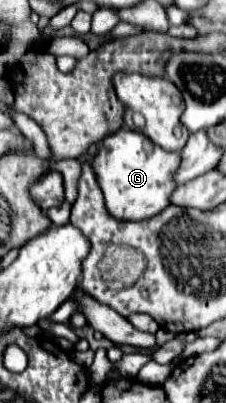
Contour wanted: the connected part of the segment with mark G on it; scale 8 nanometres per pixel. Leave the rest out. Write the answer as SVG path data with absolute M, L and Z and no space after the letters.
M122 127L114 135L108 135L90 161L96 183L104 195L106 211L118 221L142 221L166 209L170 205L170 191L174 191L176 185L172 173L178 167L178 159L178 153L162 151L162 147L150 143L140 131Z

